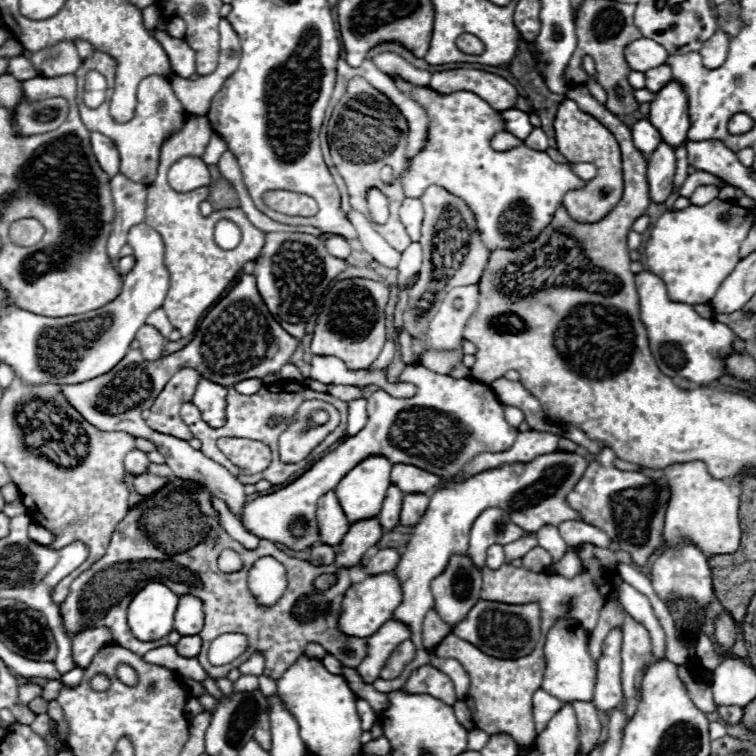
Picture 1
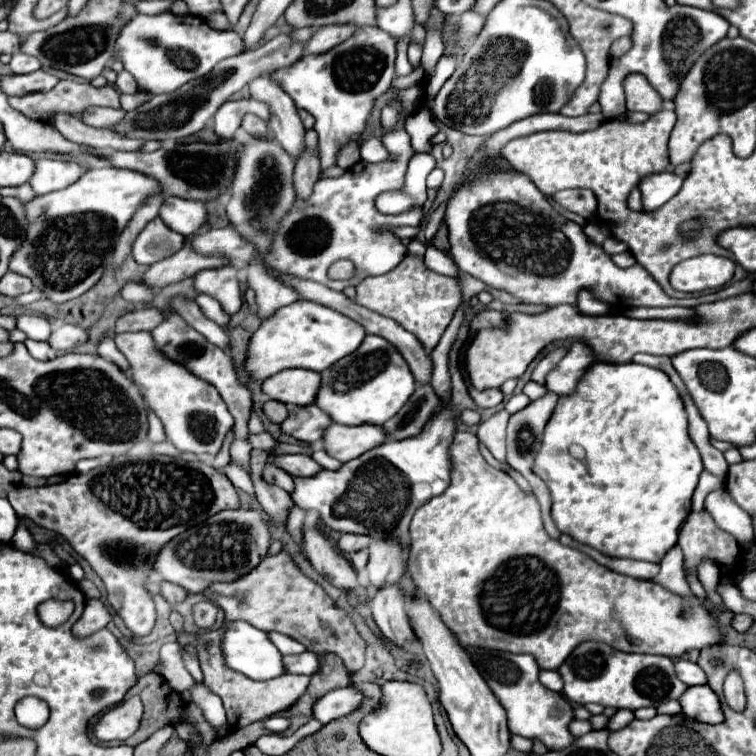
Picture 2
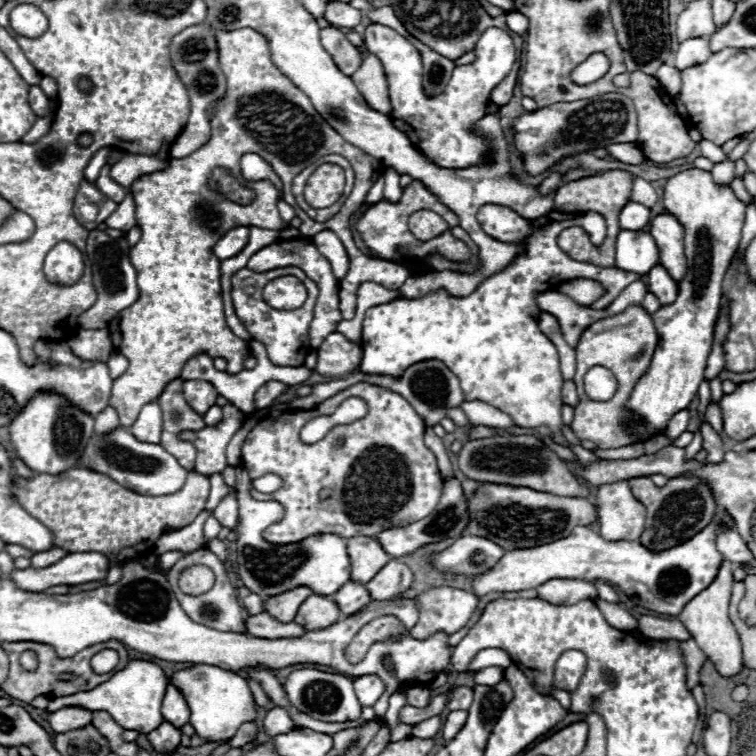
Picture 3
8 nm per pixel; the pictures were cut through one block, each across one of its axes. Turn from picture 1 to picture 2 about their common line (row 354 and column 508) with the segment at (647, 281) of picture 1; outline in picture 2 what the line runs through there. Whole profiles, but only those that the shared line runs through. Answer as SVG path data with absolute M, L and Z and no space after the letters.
M472 650L472 658L474 658L474 664L478 666L480 674L488 682L488 686L492 688L494 696L498 698L498 702L506 710L508 728L512 734L518 734L518 736L524 736L530 740L540 740L548 750L564 750L566 746L570 746L576 740L576 736L568 728L570 722L574 720L572 704L562 694L552 692L540 684L538 664L532 656L528 656L528 654L506 654L506 652L496 652L496 650Z

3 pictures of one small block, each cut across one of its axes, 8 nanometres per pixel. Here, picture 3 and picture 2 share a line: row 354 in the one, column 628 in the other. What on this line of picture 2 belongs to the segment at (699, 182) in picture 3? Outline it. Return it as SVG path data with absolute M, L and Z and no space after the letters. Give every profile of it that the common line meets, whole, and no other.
M594 640L578 644L558 668L558 672L564 680L562 694L578 706L596 702L602 706L638 710L642 706L658 706L670 698L680 698L688 688L682 680L678 680L674 662L670 658L652 654L626 654Z

